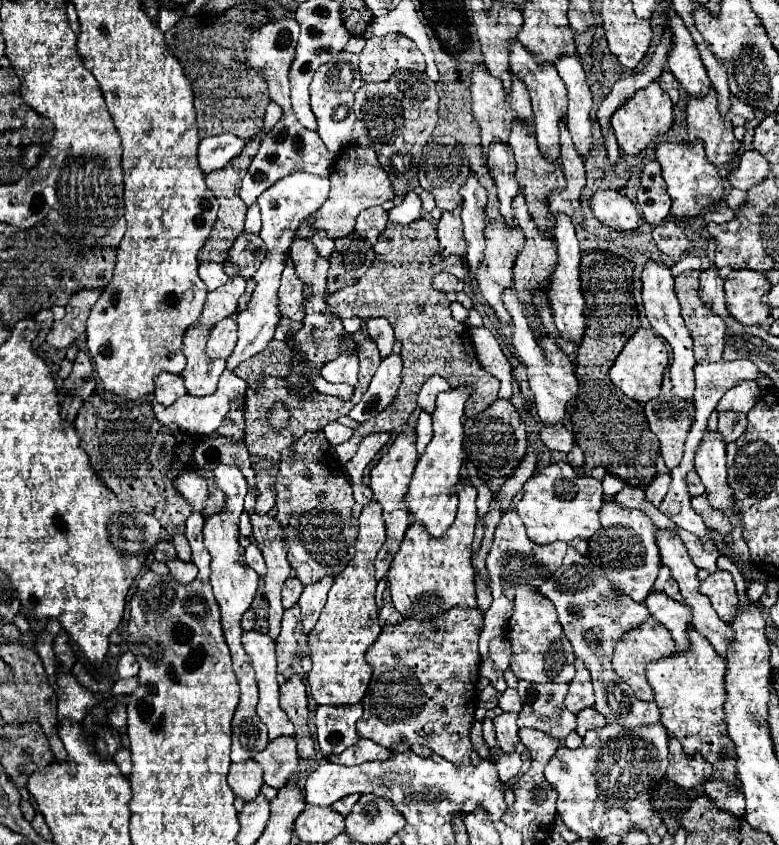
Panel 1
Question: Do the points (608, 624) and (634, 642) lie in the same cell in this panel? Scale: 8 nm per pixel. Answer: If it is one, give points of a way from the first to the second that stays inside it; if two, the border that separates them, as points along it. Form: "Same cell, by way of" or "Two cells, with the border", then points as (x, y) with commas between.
Two cells, with the border (651, 617), (639, 628), (628, 632), (615, 645), (612, 664), (616, 674), (621, 679), (624, 679), (624, 681)

